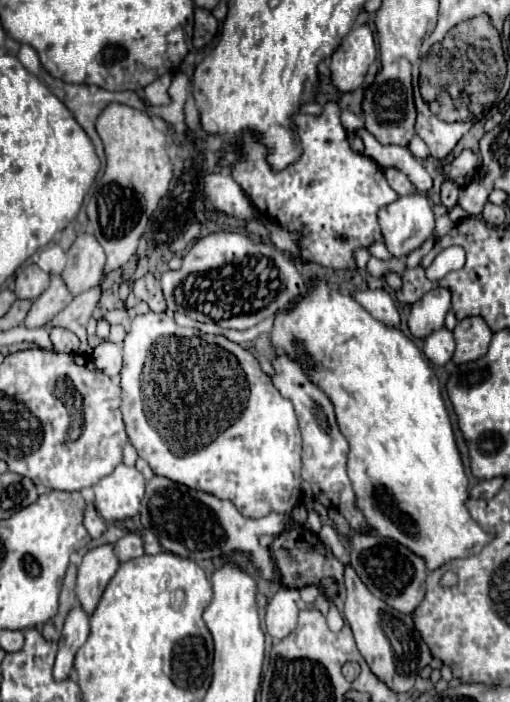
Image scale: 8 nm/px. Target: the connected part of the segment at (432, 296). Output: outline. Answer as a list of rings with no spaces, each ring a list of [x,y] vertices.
[[[444,287],[428,291],[412,305],[408,327],[414,337],[428,337],[432,331],[444,325],[444,317],[450,309],[450,291]]]

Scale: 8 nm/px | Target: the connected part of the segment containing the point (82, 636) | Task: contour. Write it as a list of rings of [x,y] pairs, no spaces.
[[[76,605],[64,623],[62,635],[58,639],[58,655],[54,663],[54,679],[64,681],[72,675],[72,665],[74,665],[74,655],[76,651],[86,643],[90,625],[88,625],[88,615],[82,611],[80,605]]]

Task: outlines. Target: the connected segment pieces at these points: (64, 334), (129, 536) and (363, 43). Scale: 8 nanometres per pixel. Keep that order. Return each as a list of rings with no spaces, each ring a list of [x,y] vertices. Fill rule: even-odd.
[[[50,327],[50,341],[60,353],[78,353],[80,347],[80,339],[64,327]]]
[[[126,533],[122,539],[118,539],[118,541],[114,543],[114,551],[116,551],[116,557],[118,557],[120,563],[144,555],[140,535],[136,535],[136,533]]]
[[[368,25],[354,27],[340,43],[338,63],[330,63],[330,83],[342,93],[358,89],[374,59],[376,43],[372,31]]]

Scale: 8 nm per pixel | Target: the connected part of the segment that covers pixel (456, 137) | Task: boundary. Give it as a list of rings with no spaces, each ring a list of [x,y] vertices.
[[[419,67],[413,69],[412,73],[413,95],[416,109],[418,109],[418,121],[415,123],[415,132],[432,151],[432,157],[442,161],[446,159],[456,143],[462,139],[462,135],[468,133],[473,125],[472,121],[468,123],[446,123],[438,119],[428,105],[424,103],[419,88]]]

